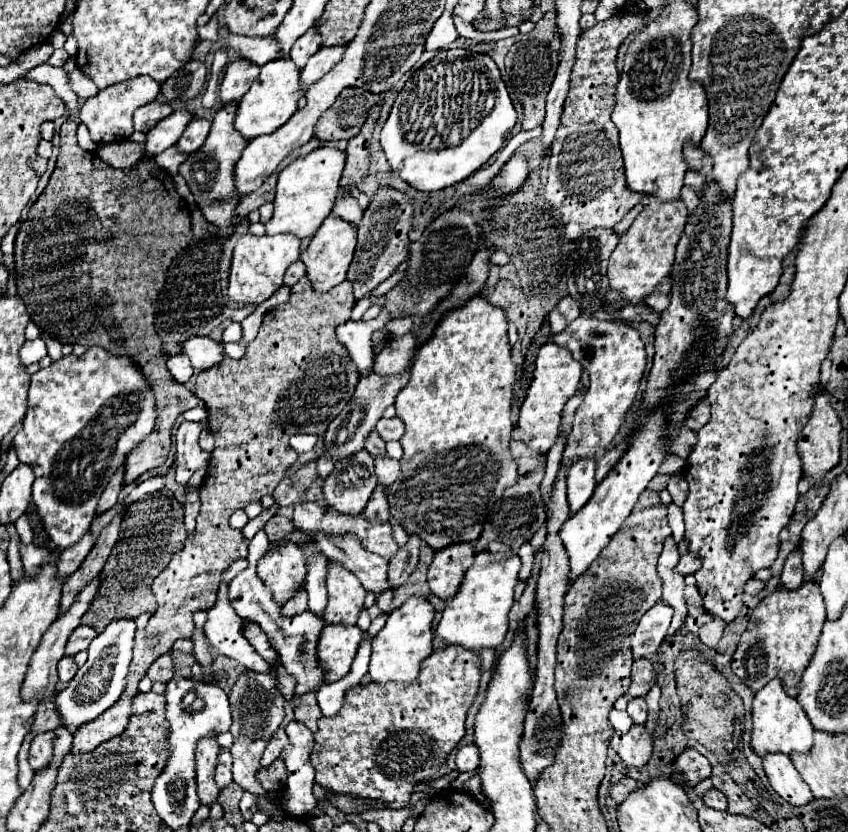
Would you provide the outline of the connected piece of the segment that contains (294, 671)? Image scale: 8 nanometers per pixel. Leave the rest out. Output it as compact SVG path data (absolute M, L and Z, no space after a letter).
M255 566L245 568L243 572L239 572L231 582L229 582L229 598L231 598L231 606L235 608L235 612L241 618L249 618L253 622L257 622L261 626L261 630L269 636L271 646L279 652L281 656L281 664L285 666L285 670L295 676L297 684L295 684L295 692L293 698L287 700L289 706L297 706L301 702L301 698L309 692L317 692L323 684L325 684L325 670L321 668L321 662L317 658L317 642L319 642L319 634L325 628L325 620L319 618L313 612L303 612L299 616L293 618L283 618L281 612L281 604L277 604L271 598L269 588L259 580Z

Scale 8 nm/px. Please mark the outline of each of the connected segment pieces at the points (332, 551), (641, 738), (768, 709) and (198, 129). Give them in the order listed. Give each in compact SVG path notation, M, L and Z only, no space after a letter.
M315 534L319 550L335 562L341 562L349 572L353 572L365 590L383 592L387 590L387 560L361 548L357 538L351 534L337 534L337 538L327 538L329 534Z
M633 724L625 734L615 732L611 738L611 748L619 754L625 766L637 768L645 766L653 752L651 736L645 732L645 726L641 724Z
M781 680L765 684L753 698L753 736L751 736L753 750L759 756L763 756L765 752L791 754L793 750L809 752L811 744L813 744L813 726L809 726L809 718L805 710L801 710L797 698L785 694Z
M191 120L189 126L185 128L183 136L179 138L179 142L175 144L175 148L183 154L193 154L195 150L199 150L209 134L211 122L209 120Z

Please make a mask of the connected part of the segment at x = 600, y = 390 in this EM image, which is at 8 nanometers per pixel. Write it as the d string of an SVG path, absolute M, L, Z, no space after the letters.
M579 316L563 332L555 334L553 342L557 346L569 348L573 358L579 360L581 366L591 374L589 390L583 404L575 412L575 424L571 428L569 442L561 460L565 470L569 470L573 462L581 458L599 458L611 446L615 434L625 422L627 410L635 402L647 358L639 332L623 322L605 322Z

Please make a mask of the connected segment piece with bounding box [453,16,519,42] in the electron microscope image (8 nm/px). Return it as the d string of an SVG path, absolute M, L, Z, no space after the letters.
M454 16L453 20L459 36L475 42L497 42L519 34L518 27L508 27L496 31L481 32L479 30L473 30L472 23L463 22L463 20L457 16Z

